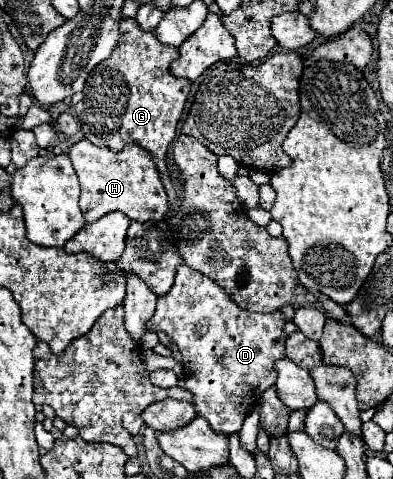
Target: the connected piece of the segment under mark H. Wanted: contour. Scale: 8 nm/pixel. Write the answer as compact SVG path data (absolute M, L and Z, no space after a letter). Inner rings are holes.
M82 139L72 145L68 153L80 187L80 209L84 219L96 221L110 211L126 213L134 221L150 221L150 219L164 219L168 213L168 195L158 175L158 169L148 155L142 151L138 143L124 143L122 151L108 151L108 147L96 147L88 139Z

